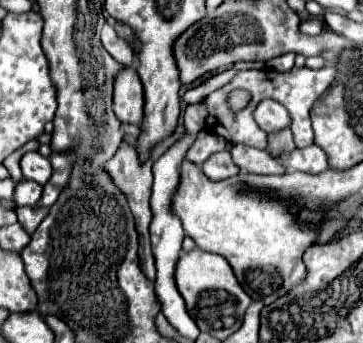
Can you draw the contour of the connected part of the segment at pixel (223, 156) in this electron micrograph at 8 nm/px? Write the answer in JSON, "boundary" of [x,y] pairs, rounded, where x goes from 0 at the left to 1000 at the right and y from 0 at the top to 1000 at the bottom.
{"boundary":[[[614,440],[614,446],[592,446],[587,458],[576,458],[576,464],[559,475],[559,504],[565,504],[576,522],[625,522],[625,516],[653,510],[658,493],[653,493],[653,481],[642,481],[631,446]]]}

